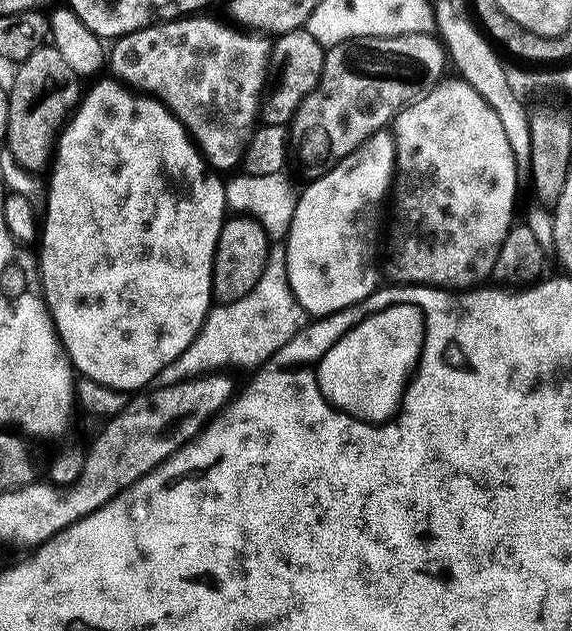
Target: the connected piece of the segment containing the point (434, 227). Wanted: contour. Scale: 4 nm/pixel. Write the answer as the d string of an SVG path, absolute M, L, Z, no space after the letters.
M453 76L453 79L442 80L429 90L423 97L416 98L414 102L404 106L397 113L396 118L391 123L391 135L393 138L393 157L395 159L395 169L391 181L391 202L393 198L393 207L389 210L389 224L387 224L387 234L415 234L403 252L397 254L399 262L399 284L408 284L410 286L435 286L452 290L454 292L464 292L470 288L476 287L484 278L488 279L495 268L495 260L499 256L499 248L503 240L509 235L509 227L514 225L513 205L517 202L517 167L519 161L512 154L511 145L508 143L507 135L503 132L503 126L500 123L499 116L496 115L495 108L491 106L471 86L464 82L460 77Z

